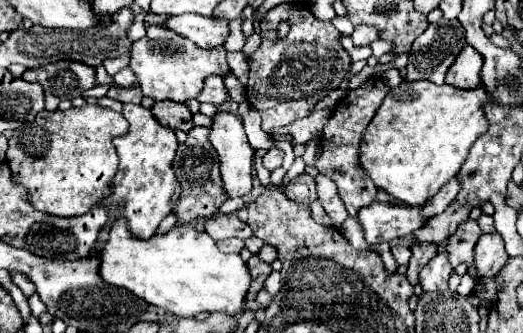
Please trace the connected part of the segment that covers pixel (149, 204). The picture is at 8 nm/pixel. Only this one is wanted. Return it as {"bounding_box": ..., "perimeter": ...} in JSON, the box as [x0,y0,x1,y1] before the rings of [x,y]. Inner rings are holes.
{"bounding_box":[93,103,179,255],"perimeter":[[[125,103],[123,117],[129,121],[129,131],[121,137],[113,139],[113,145],[119,155],[119,169],[111,183],[111,195],[103,199],[103,205],[109,207],[109,221],[103,227],[97,243],[93,245],[93,253],[99,255],[105,239],[109,239],[109,227],[117,219],[125,219],[131,235],[135,239],[151,239],[157,231],[157,225],[171,213],[179,199],[179,181],[173,171],[173,157],[177,151],[177,137],[169,127],[159,125],[153,113],[141,105]],[[123,201],[123,205],[119,205]]]}

